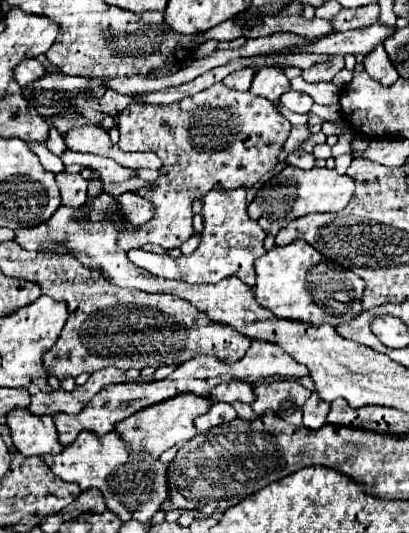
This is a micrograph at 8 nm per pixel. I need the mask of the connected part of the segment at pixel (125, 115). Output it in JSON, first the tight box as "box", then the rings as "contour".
{"box":[117,83,291,251],"contour":[[[217,83],[197,93],[195,97],[185,97],[169,105],[129,105],[119,115],[117,127],[121,131],[119,143],[123,143],[121,147],[125,151],[155,151],[163,161],[163,167],[159,171],[161,177],[155,181],[155,187],[143,187],[137,191],[155,205],[155,217],[149,223],[141,225],[139,231],[129,231],[119,237],[117,245],[121,245],[125,251],[141,247],[145,243],[157,243],[165,249],[181,247],[193,235],[191,203],[195,199],[195,193],[207,193],[215,185],[221,185],[223,189],[255,185],[269,169],[275,167],[277,153],[291,131],[291,123],[265,97],[253,95],[249,91],[239,93],[225,87],[223,83]]]}

